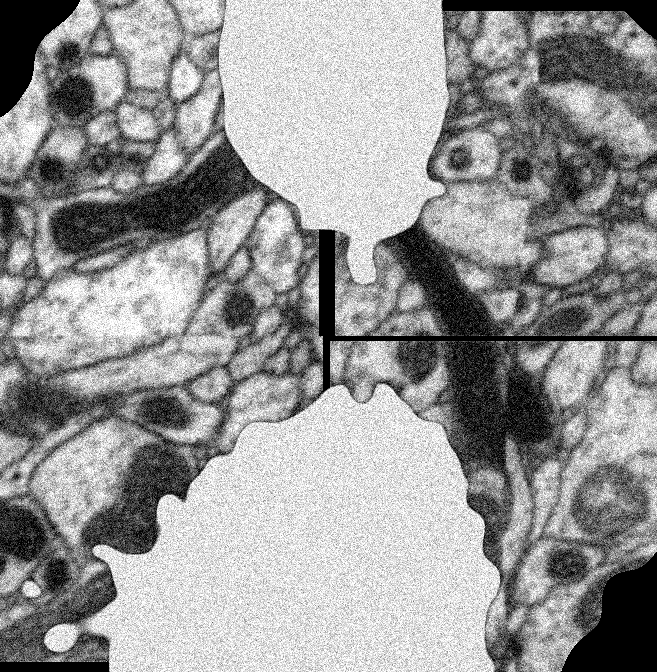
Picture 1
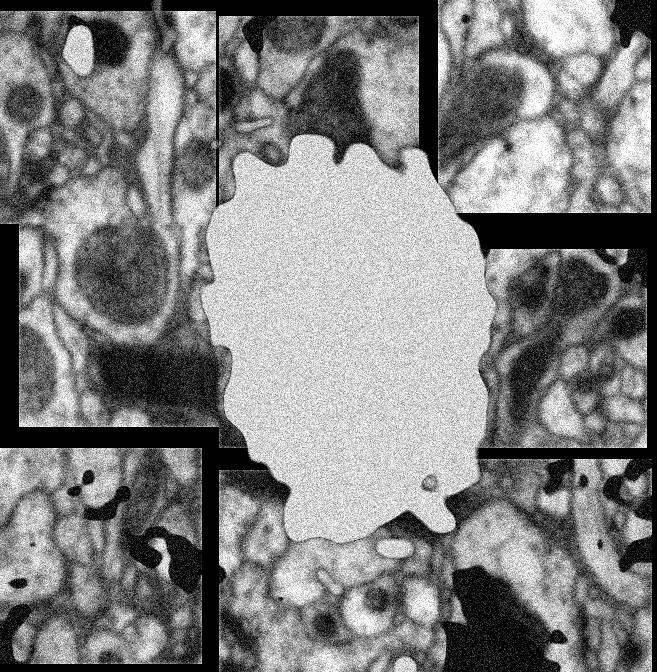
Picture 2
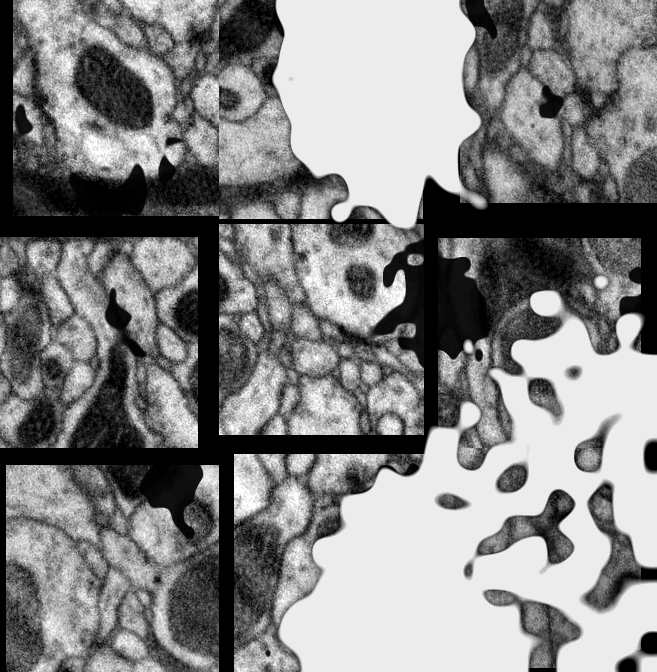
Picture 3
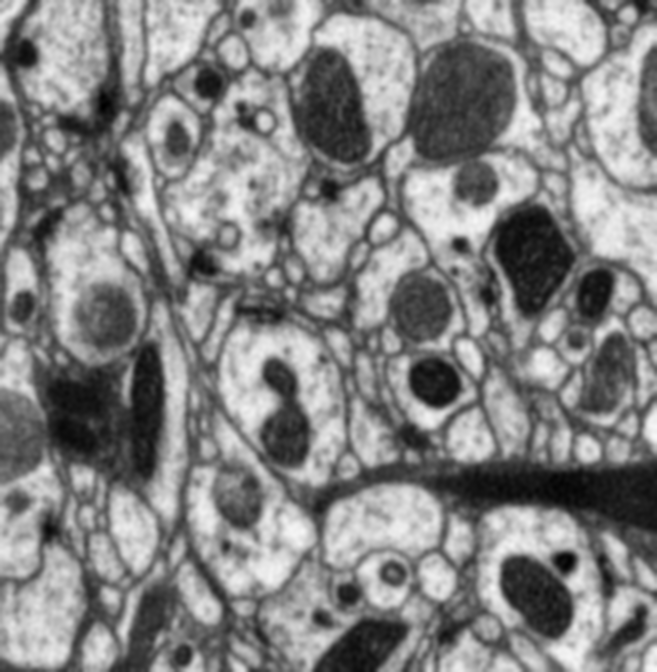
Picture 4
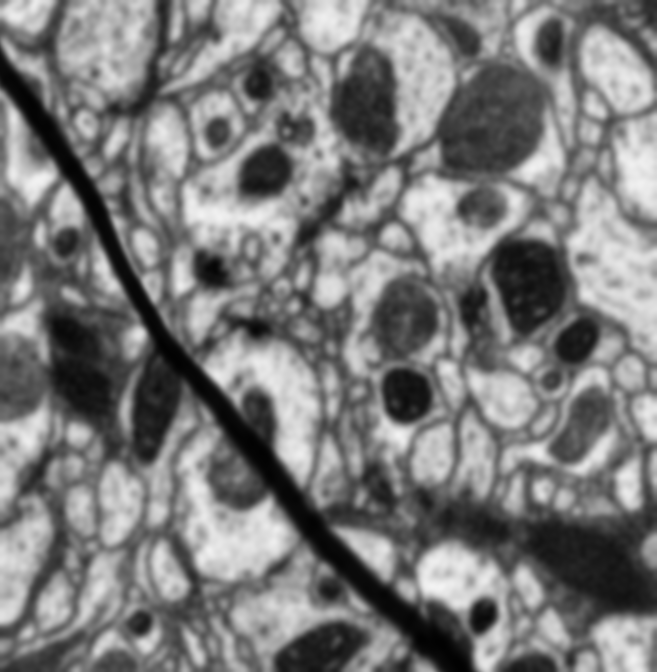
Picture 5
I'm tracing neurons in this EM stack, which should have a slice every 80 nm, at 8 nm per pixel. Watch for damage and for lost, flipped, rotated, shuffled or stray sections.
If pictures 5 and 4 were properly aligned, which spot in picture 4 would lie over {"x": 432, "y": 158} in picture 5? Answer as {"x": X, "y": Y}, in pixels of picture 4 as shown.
{"x": 411, "y": 148}

